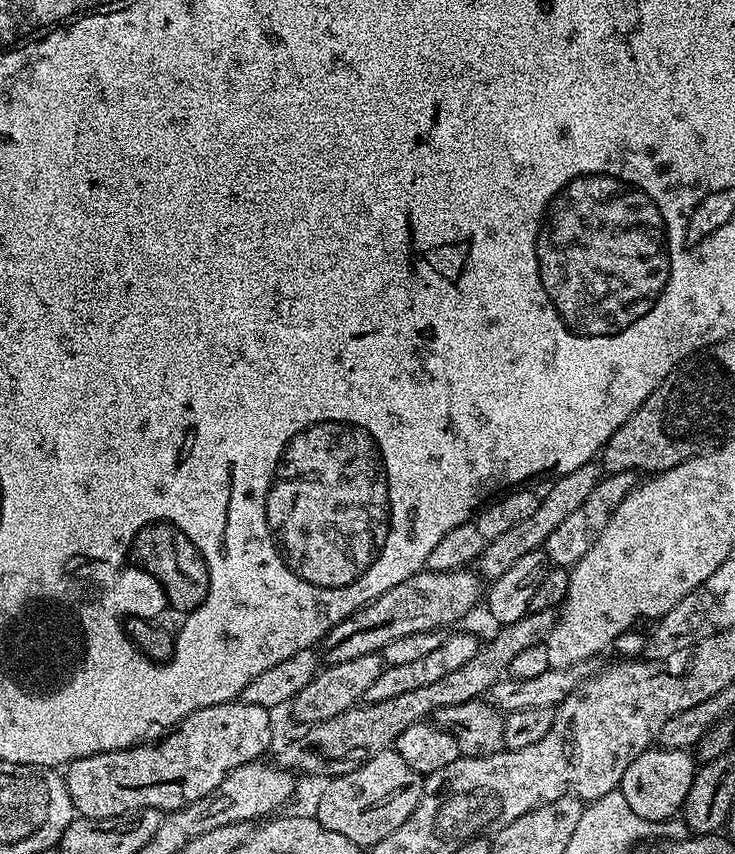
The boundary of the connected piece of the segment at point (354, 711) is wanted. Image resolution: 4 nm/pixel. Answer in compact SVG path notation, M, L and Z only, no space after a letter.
M555 608L529 611L518 618L518 622L497 627L496 637L489 644L481 646L474 658L470 658L470 662L445 674L439 682L422 686L419 690L410 690L406 694L398 694L395 698L386 698L386 702L361 702L326 722L313 724L305 731L308 732L305 736L290 741L274 756L275 763L296 774L305 772L308 776L331 778L341 776L346 771L346 766L362 764L374 754L389 751L395 745L398 734L406 730L406 726L414 726L419 720L428 720L437 708L458 706L462 702L481 699L507 673L510 661L517 654L530 646L543 644L548 639L550 630L556 624L557 615Z

